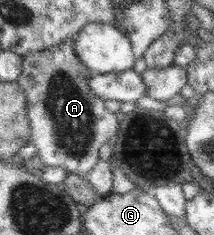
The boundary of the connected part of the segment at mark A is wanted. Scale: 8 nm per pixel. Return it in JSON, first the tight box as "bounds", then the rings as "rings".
{"bounds":[18,38,120,179],"rings":[[[75,38],[23,57],[18,83],[26,96],[30,144],[36,146],[42,167],[59,166],[86,179],[99,162],[99,148],[117,134],[120,115],[109,111],[87,84],[89,70],[74,53]]]}

